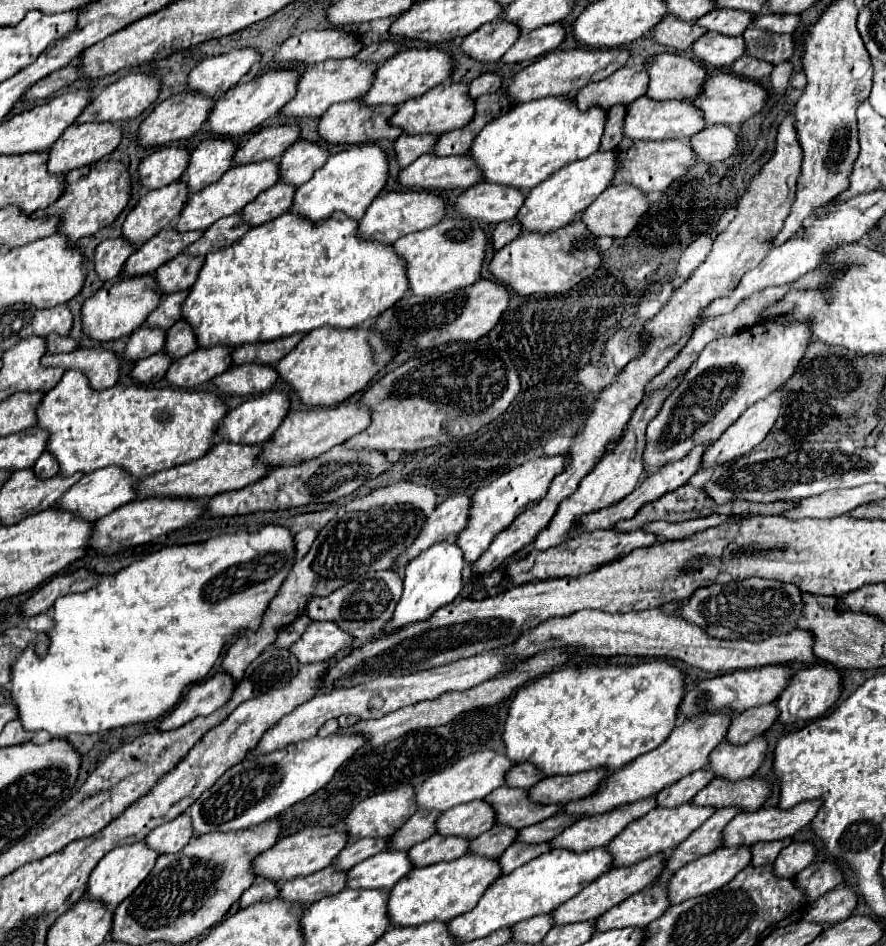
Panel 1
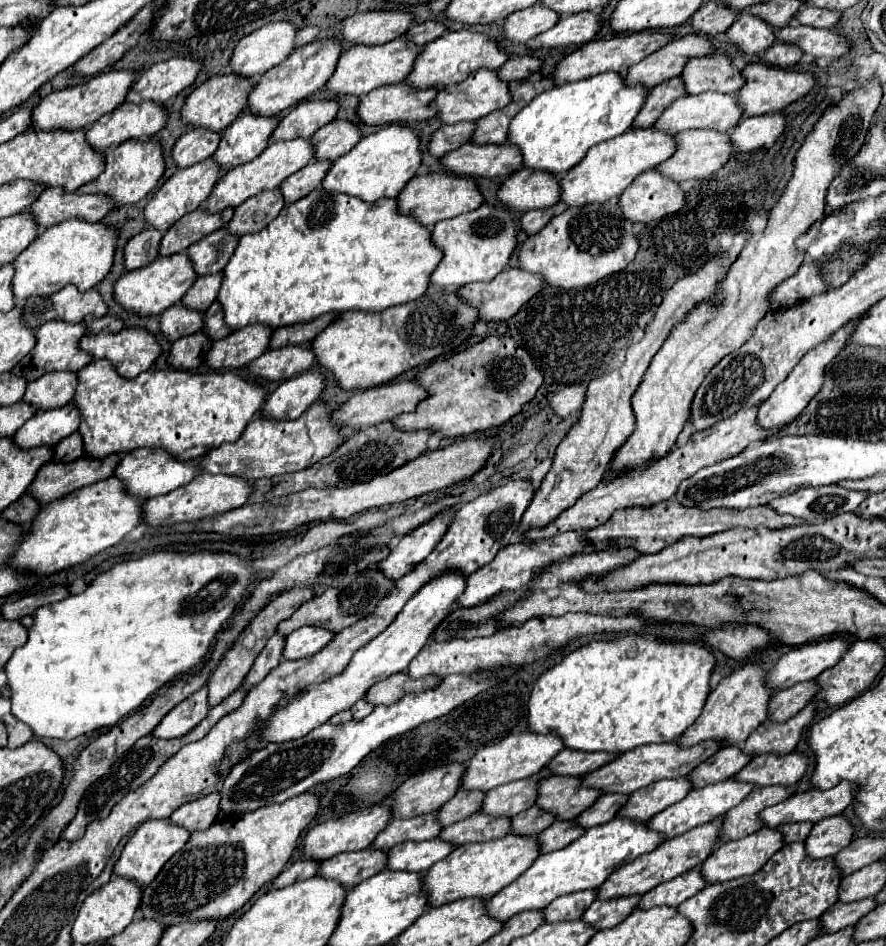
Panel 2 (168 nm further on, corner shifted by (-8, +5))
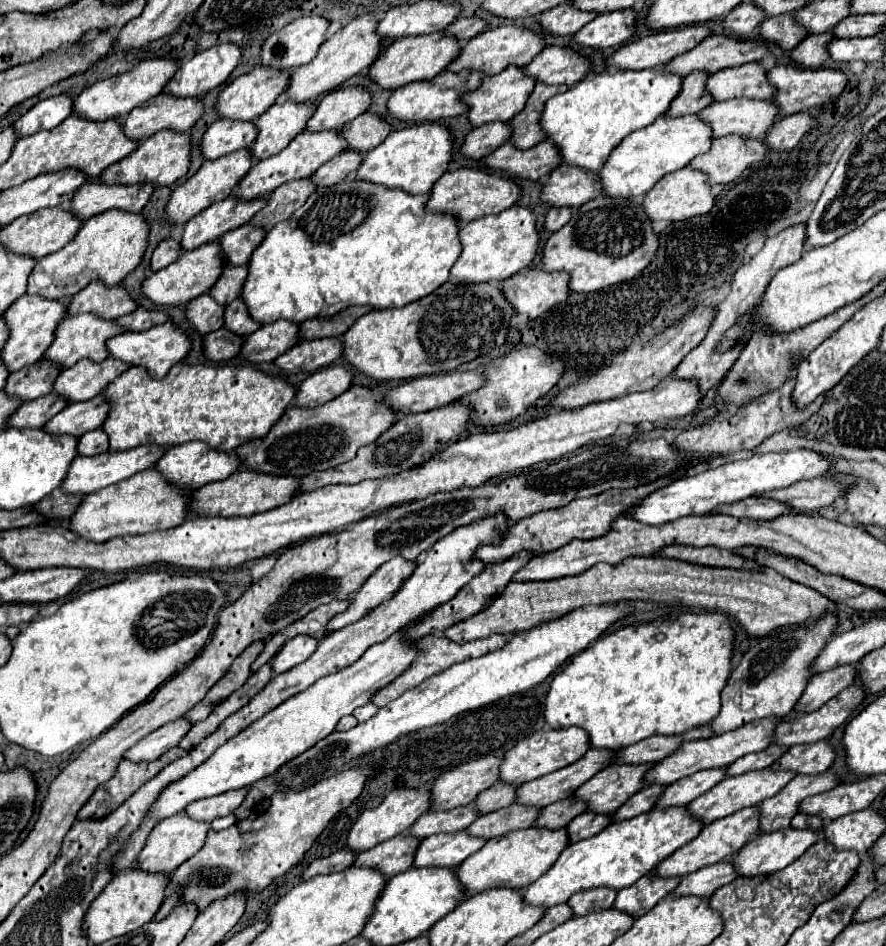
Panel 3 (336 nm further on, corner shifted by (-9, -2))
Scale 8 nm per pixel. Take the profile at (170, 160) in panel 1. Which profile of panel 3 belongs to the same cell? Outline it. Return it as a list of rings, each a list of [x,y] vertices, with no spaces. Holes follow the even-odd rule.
[[[217,119],[203,137],[203,155],[207,159],[219,159],[237,149],[249,147],[257,137],[257,127],[253,121],[233,121]]]

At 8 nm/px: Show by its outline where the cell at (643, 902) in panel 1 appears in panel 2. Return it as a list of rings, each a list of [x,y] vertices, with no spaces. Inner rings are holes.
[[[700,868],[688,870],[684,874],[680,874],[678,878],[664,882],[660,886],[656,886],[654,890],[646,892],[640,902],[638,902],[638,910],[644,908],[654,908],[654,906],[680,906],[682,902],[686,902],[688,898],[692,898],[696,892],[700,892],[704,888],[704,880],[700,876]]]

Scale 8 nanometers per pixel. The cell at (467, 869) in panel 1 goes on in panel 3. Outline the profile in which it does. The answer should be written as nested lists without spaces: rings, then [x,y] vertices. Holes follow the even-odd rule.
[[[529,827],[529,829],[509,831],[507,835],[489,839],[485,843],[485,847],[481,847],[467,861],[463,861],[457,867],[457,875],[467,889],[467,895],[481,893],[489,887],[517,887],[517,889],[523,889],[527,885],[531,885],[533,881],[537,881],[543,873],[547,873],[567,845],[569,845],[569,833],[567,833],[565,827],[561,827],[561,829]]]

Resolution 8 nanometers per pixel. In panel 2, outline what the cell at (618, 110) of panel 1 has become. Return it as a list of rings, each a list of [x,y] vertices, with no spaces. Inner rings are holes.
[[[670,78],[658,86],[654,86],[648,96],[646,96],[646,102],[642,104],[638,116],[634,118],[632,122],[632,130],[638,130],[638,128],[650,128],[654,124],[654,120],[660,116],[660,112],[664,112],[666,104],[672,104],[674,98],[680,98],[684,96],[684,88],[682,88],[682,82],[680,78]]]

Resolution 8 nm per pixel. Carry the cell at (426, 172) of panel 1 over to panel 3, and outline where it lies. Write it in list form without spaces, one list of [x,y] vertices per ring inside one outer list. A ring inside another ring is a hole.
[[[549,141],[525,151],[517,149],[511,143],[505,143],[505,147],[499,147],[489,157],[485,157],[485,165],[489,167],[489,171],[501,171],[517,179],[539,181],[561,165],[559,157],[561,155],[555,143]]]

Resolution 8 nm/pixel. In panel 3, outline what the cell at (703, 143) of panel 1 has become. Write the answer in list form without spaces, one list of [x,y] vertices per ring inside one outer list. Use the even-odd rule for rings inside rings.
[[[795,113],[785,119],[779,119],[779,123],[775,123],[775,127],[767,133],[763,141],[773,151],[787,151],[787,149],[793,149],[803,139],[803,135],[813,131],[817,125],[819,121],[815,115]]]

